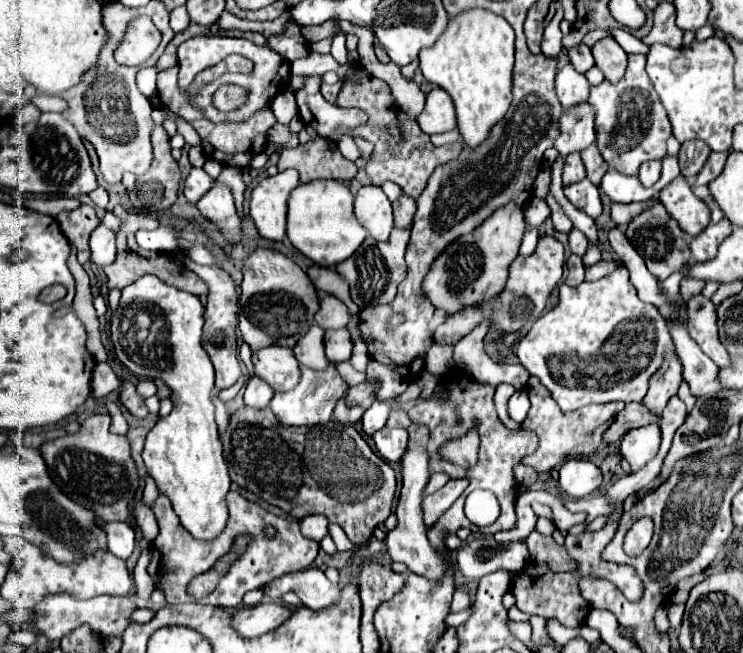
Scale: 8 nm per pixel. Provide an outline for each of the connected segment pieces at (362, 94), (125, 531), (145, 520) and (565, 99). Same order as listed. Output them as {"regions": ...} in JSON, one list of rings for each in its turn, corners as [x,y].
{"regions":[[[[362,70],[360,74],[362,74],[362,82],[358,86],[344,84],[344,88],[338,96],[338,104],[366,110],[370,116],[366,126],[360,126],[358,130],[350,132],[350,134],[362,136],[374,144],[372,160],[367,163],[364,170],[368,174],[368,178],[372,180],[372,184],[380,186],[384,180],[392,180],[398,186],[402,186],[402,190],[408,196],[418,198],[422,194],[422,190],[426,188],[426,182],[428,182],[430,174],[434,172],[434,168],[454,160],[460,154],[464,144],[454,142],[454,144],[434,148],[430,138],[418,128],[418,124],[394,106],[394,98],[392,98],[388,84],[370,76],[366,70]]],[[[106,522],[104,530],[108,534],[108,550],[118,558],[128,560],[130,554],[134,552],[134,544],[136,544],[136,536],[134,536],[134,530],[130,528],[130,524]]],[[[140,502],[140,506],[136,506],[134,510],[137,524],[145,537],[150,543],[157,537],[159,528],[154,513],[144,506],[144,502]]],[[[566,64],[556,74],[556,94],[558,94],[558,100],[564,108],[570,108],[578,102],[586,102],[588,90],[590,90],[590,84],[588,84],[586,76],[576,72],[570,64]]]]}

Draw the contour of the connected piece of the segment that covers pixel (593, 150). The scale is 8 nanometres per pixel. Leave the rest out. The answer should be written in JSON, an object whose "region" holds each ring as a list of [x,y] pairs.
{"region":[[[596,142],[592,146],[588,146],[586,150],[582,150],[582,160],[584,160],[584,166],[586,166],[586,178],[590,178],[592,184],[598,186],[602,176],[608,170],[608,166],[606,166],[606,160],[598,154]]]}

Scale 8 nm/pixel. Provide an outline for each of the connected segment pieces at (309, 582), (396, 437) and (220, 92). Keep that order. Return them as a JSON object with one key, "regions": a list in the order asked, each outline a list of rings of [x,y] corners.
{"regions":[[[[308,568],[296,574],[286,574],[276,580],[272,580],[266,588],[264,594],[272,600],[280,600],[282,594],[294,590],[302,604],[312,610],[324,610],[328,606],[334,606],[338,602],[342,584],[330,584],[328,578],[324,576],[322,570],[318,568]]],[[[384,426],[376,434],[372,434],[372,440],[380,452],[380,456],[388,462],[400,462],[402,454],[406,452],[408,432],[404,428],[388,428]]],[[[222,85],[213,96],[214,106],[223,112],[235,110],[244,104],[247,97],[245,88],[238,85]]]]}

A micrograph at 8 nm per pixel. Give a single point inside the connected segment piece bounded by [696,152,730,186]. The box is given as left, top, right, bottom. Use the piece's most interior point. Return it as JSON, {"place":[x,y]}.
{"place":[714,165]}

